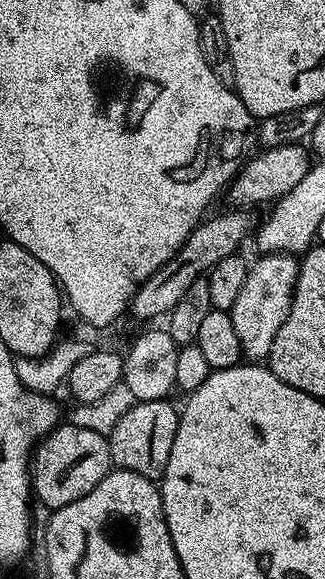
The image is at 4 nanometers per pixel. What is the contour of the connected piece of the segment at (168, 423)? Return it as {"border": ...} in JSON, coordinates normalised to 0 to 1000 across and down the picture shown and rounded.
{"border":[[[523,691],[434,693],[372,718],[348,737],[335,767],[351,808],[409,813],[468,827],[498,826],[520,800],[520,779],[532,779],[532,758],[545,751],[554,708],[526,701]]]}

